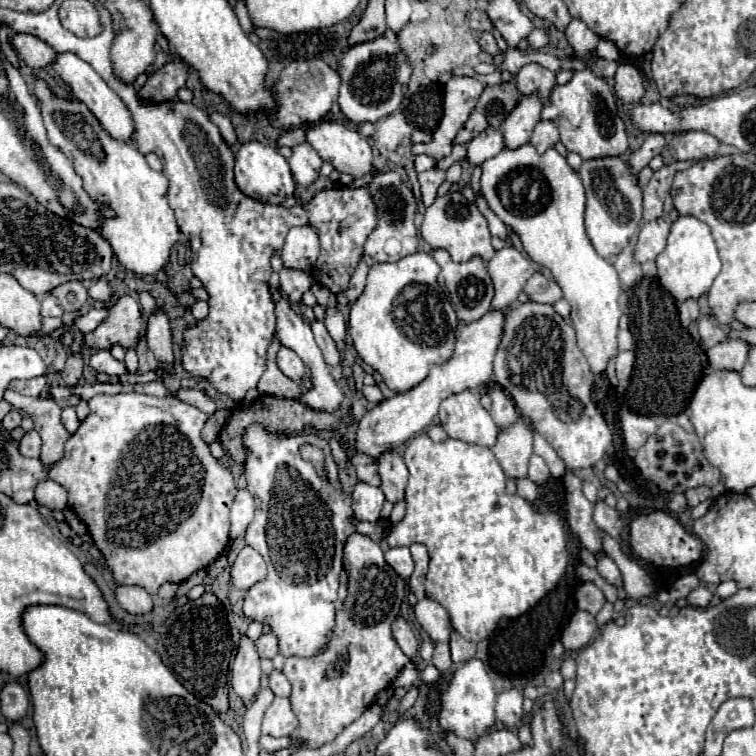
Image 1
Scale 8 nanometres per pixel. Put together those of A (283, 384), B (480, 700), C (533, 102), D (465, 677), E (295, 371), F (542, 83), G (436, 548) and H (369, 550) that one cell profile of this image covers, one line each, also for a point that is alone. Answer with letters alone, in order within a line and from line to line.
A
B D
C
E
F
G
H

